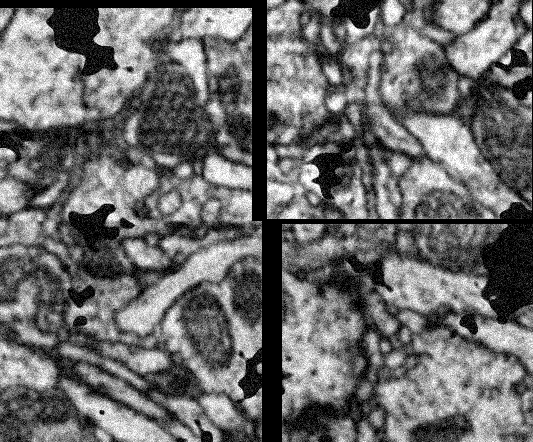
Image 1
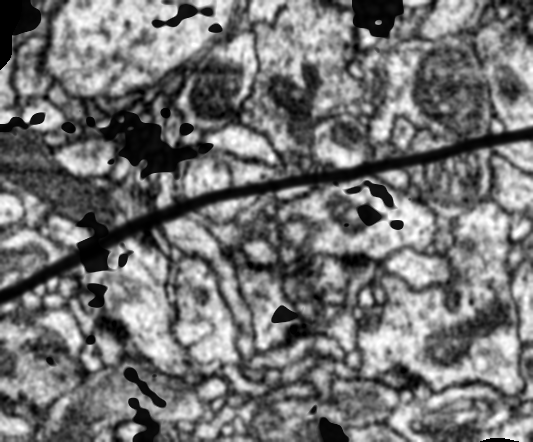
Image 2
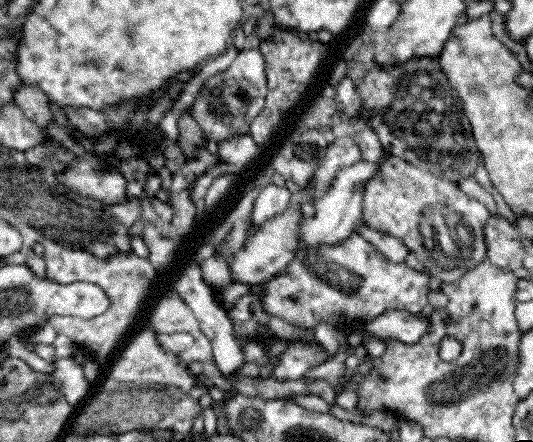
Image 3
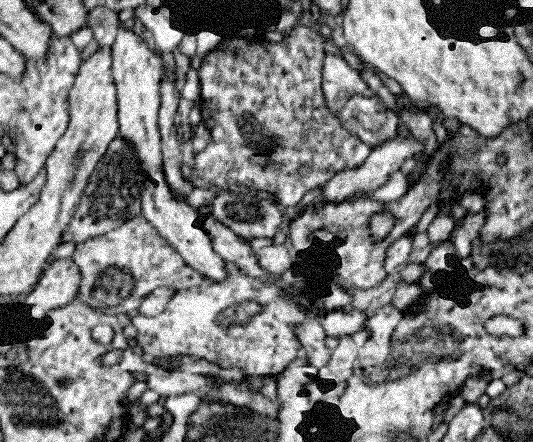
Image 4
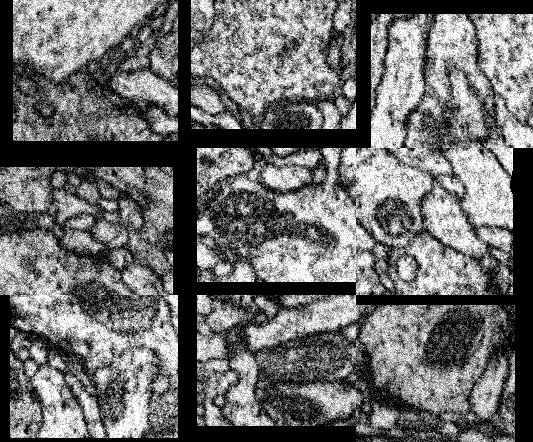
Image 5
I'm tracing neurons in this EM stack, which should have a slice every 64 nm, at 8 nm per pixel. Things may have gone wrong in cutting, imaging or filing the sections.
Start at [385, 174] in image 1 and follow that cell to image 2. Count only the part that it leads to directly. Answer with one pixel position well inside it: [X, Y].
[403, 135]

